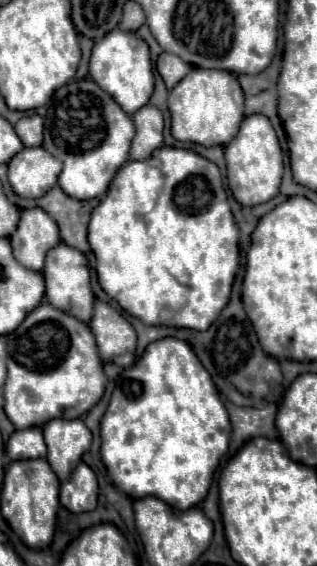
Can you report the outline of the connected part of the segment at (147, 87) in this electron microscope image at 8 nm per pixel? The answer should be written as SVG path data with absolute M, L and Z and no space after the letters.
M110 31L104 39L96 41L90 57L90 77L102 87L106 93L114 95L116 103L126 111L134 113L138 107L144 107L154 89L154 75L150 63L150 49L142 39L136 39L124 31Z

